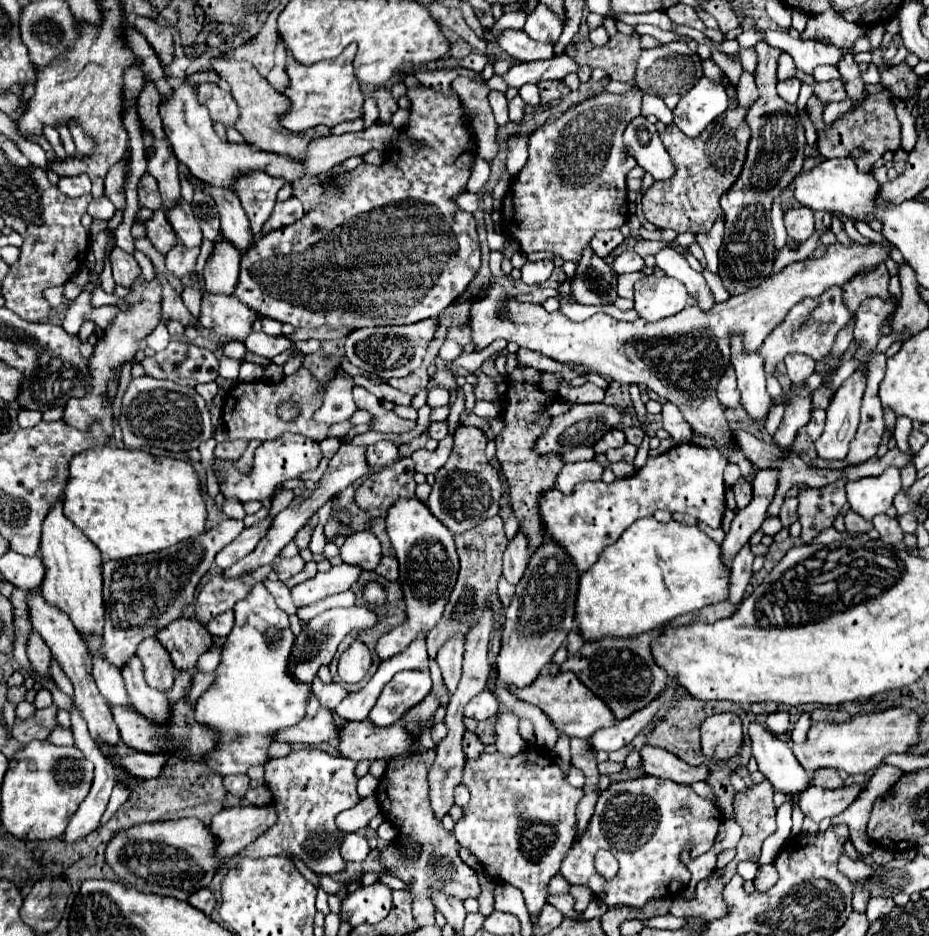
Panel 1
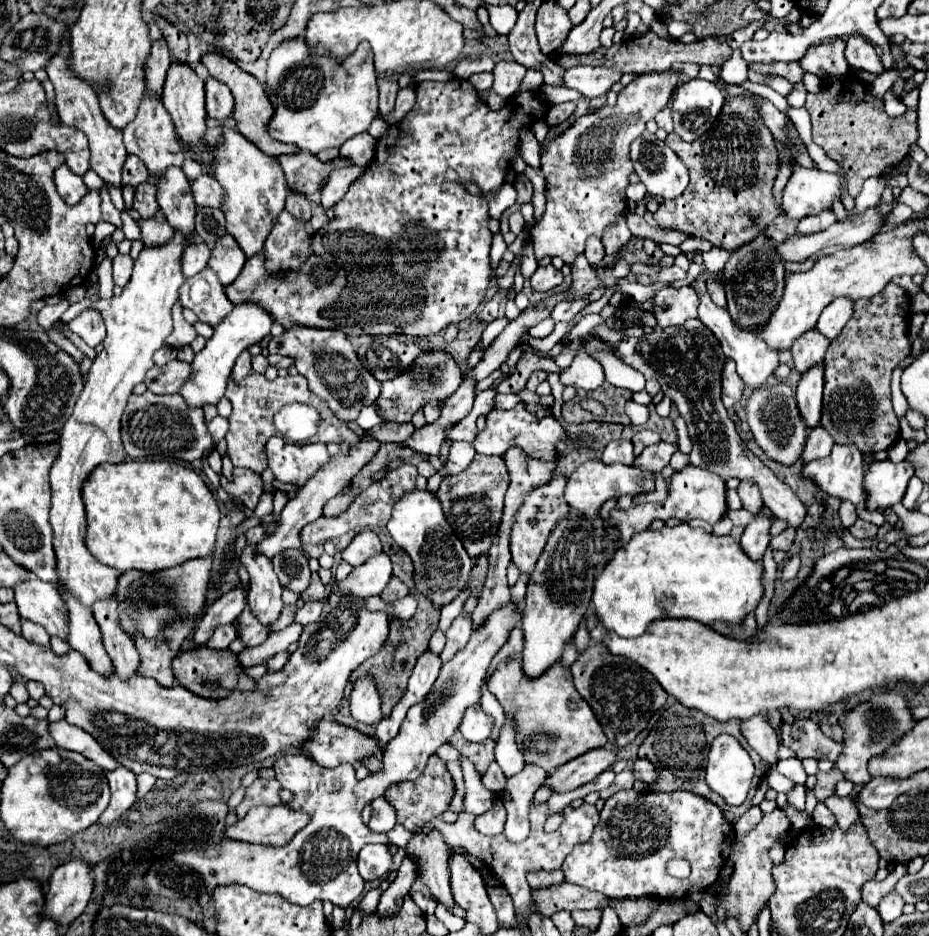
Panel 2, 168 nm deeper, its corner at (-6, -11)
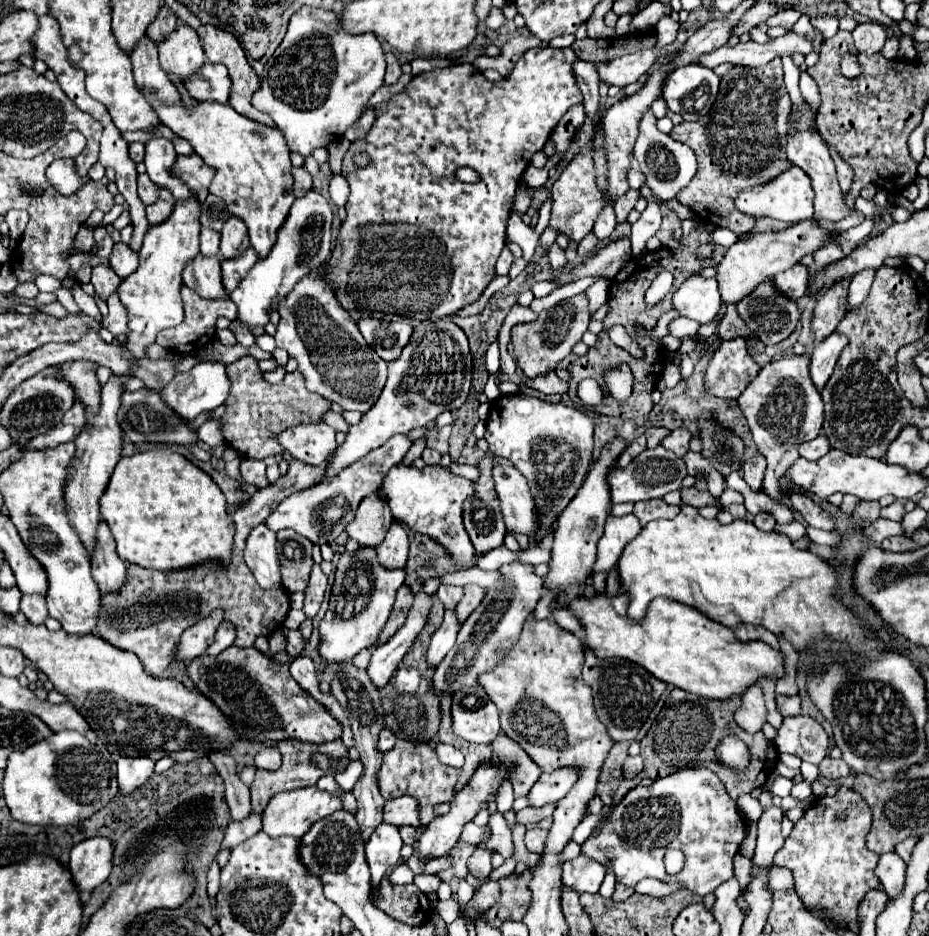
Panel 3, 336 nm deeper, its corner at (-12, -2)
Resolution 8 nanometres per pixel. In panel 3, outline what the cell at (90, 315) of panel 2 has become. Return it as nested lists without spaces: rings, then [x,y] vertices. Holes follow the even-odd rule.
[[[100,264],[100,266],[92,268],[92,280],[90,282],[92,282],[94,290],[96,290],[96,296],[106,302],[106,298],[118,288],[120,278],[116,276],[114,270],[110,270],[108,266]]]

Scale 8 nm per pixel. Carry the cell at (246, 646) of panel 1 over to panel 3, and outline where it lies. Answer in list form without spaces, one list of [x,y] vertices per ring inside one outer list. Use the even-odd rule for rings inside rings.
[[[258,524],[250,532],[246,540],[244,560],[248,568],[252,570],[252,574],[256,576],[260,588],[270,590],[282,584],[280,560],[278,560],[278,550],[276,550],[276,534],[270,532],[264,524]]]

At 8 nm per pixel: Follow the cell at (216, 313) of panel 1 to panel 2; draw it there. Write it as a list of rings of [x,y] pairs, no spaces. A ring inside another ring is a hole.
[[[208,267],[202,269],[196,277],[190,277],[182,283],[180,303],[186,309],[192,309],[202,323],[208,323],[212,327],[216,327],[234,309],[216,273],[212,273]]]

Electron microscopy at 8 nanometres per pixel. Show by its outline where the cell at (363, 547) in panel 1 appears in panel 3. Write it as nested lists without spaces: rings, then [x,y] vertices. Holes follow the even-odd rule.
[[[370,494],[358,506],[356,518],[346,526],[346,532],[362,548],[378,548],[392,524],[390,508],[380,500],[378,494]]]

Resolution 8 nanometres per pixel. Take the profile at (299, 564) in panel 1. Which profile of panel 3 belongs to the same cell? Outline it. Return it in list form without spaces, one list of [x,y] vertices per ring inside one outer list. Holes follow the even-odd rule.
[[[294,530],[278,532],[278,558],[282,568],[282,584],[290,592],[302,592],[308,586],[312,570],[312,542]]]

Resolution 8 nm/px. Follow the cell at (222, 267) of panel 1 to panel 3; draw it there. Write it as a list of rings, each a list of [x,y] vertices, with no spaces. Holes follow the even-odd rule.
[[[232,216],[224,228],[222,228],[222,240],[220,240],[220,254],[224,260],[234,260],[238,256],[242,256],[246,252],[246,248],[250,248],[248,242],[248,230],[242,224],[242,220],[238,220],[236,216]]]

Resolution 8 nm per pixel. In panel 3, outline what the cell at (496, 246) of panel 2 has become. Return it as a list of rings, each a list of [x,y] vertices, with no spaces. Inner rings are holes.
[[[506,244],[506,246],[504,246],[504,250],[502,250],[502,254],[500,254],[500,258],[498,258],[498,264],[496,264],[496,272],[498,272],[498,274],[508,274],[512,260],[514,260],[514,256],[512,256],[512,252],[510,252],[508,244]]]

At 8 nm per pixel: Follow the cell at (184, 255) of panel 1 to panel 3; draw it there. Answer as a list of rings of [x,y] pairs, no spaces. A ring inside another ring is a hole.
[[[202,228],[202,232],[200,232],[200,254],[202,256],[218,254],[218,246],[220,246],[220,234],[210,230],[210,228]]]

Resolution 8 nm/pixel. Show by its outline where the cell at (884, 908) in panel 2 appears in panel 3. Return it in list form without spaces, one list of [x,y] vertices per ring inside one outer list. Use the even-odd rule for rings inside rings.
[[[888,852],[880,856],[878,868],[876,868],[876,876],[880,878],[884,892],[892,898],[898,896],[898,892],[902,892],[904,882],[906,882],[906,864],[902,862],[902,858],[896,852]]]

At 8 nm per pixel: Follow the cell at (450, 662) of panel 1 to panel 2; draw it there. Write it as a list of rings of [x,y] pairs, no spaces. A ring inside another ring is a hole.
[[[460,613],[452,621],[450,629],[446,631],[446,647],[444,647],[442,655],[440,655],[442,657],[442,663],[450,661],[456,655],[456,651],[460,651],[468,643],[470,633],[472,633],[472,619],[470,619],[470,615],[464,617],[464,613]]]

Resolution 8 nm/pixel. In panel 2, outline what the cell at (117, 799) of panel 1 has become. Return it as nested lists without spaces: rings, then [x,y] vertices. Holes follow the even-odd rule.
[[[140,773],[140,775],[138,775],[138,799],[144,797],[144,795],[152,789],[154,783],[156,783],[156,777],[152,777],[152,775],[148,775],[148,773]]]

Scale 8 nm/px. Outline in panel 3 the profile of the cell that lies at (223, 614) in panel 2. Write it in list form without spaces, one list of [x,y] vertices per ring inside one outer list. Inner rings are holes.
[[[218,608],[208,618],[194,624],[192,628],[188,628],[180,638],[178,658],[180,660],[194,660],[194,658],[202,656],[208,650],[208,646],[212,644],[216,628],[220,626],[222,620],[224,620],[224,612]]]

